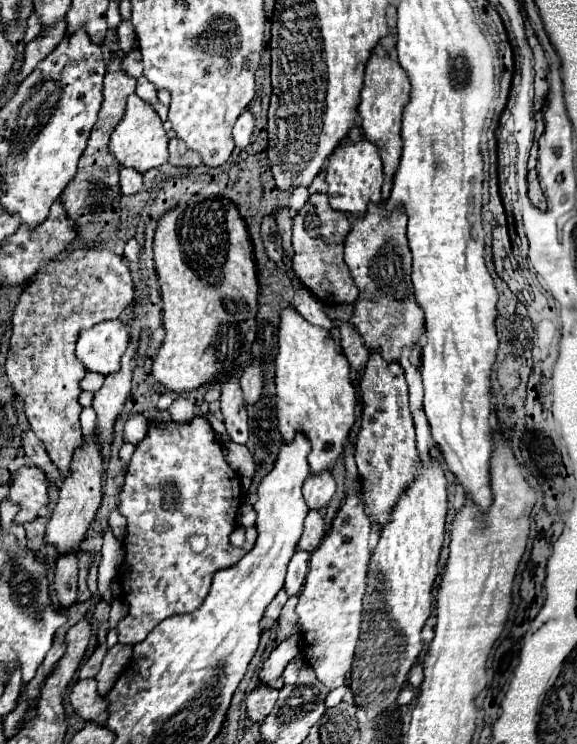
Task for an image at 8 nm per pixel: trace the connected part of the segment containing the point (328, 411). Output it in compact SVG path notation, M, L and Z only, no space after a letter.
M294 307L280 309L276 415L282 439L292 439L294 431L302 431L310 439L312 451L308 463L312 473L332 469L356 421L356 391L352 387L346 355L324 327L308 323Z

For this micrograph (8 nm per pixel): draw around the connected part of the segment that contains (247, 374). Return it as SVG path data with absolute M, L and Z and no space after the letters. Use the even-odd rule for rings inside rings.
M252 361L246 371L240 377L240 387L242 387L242 397L244 397L244 405L250 407L258 401L260 393L262 393L262 369L258 361Z

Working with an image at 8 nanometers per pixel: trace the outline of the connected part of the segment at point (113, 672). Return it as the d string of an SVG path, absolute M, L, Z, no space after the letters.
M116 643L114 647L108 649L108 653L106 653L104 661L102 661L102 667L100 667L98 675L96 675L98 691L102 691L102 693L110 691L110 687L116 683L118 675L122 673L122 669L130 661L130 657L132 657L132 645Z

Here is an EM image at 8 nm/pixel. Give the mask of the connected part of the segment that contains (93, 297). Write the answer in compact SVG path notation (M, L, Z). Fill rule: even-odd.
M78 249L72 251L66 259L58 261L46 261L30 285L22 291L14 315L12 315L12 337L10 337L10 349L6 357L6 377L12 385L16 397L24 405L24 415L30 423L30 429L36 433L36 437L44 443L48 457L58 467L62 477L70 475L70 463L74 457L74 451L82 445L82 433L80 433L80 379L86 375L84 365L74 355L74 343L78 337L78 331L92 327L106 319L116 319L124 307L132 301L132 277L128 267L124 265L124 259L120 255L110 253L108 249Z

